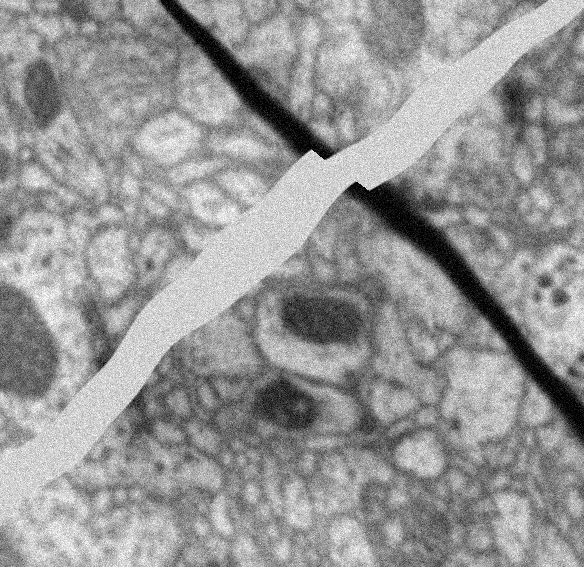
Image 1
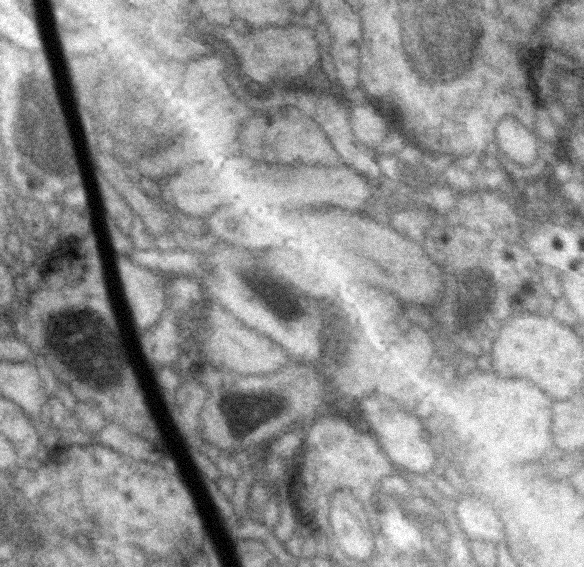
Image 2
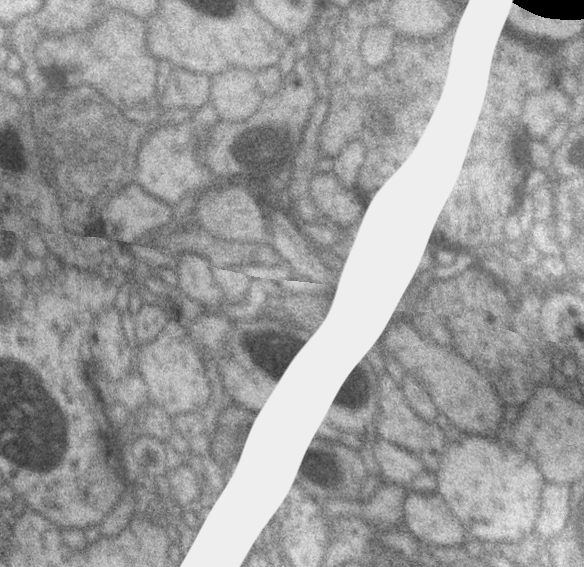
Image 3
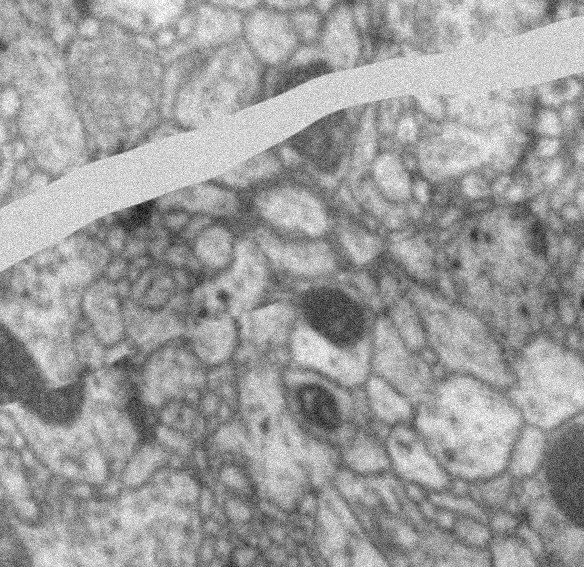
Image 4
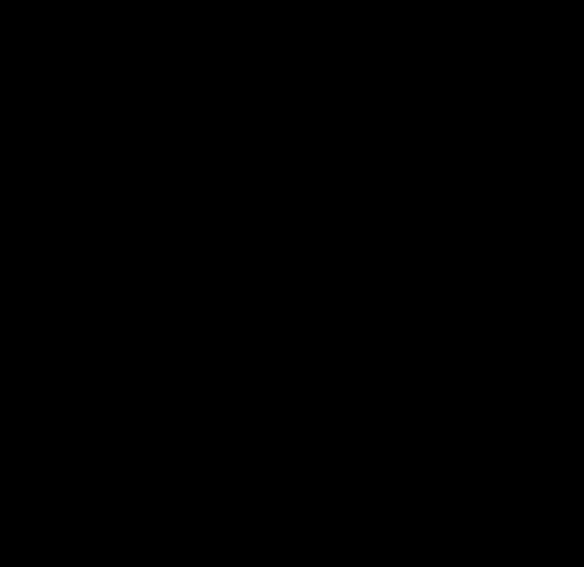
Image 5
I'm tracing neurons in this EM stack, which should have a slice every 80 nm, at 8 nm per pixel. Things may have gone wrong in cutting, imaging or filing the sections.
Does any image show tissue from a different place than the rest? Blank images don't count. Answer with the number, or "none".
none

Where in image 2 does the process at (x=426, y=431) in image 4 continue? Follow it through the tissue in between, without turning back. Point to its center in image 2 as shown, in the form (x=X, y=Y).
(x=510, y=423)

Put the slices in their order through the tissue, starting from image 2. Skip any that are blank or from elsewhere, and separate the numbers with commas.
2, 1, 3, 4

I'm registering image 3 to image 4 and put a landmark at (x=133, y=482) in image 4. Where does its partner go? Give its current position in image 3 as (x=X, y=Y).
(x=109, y=525)

